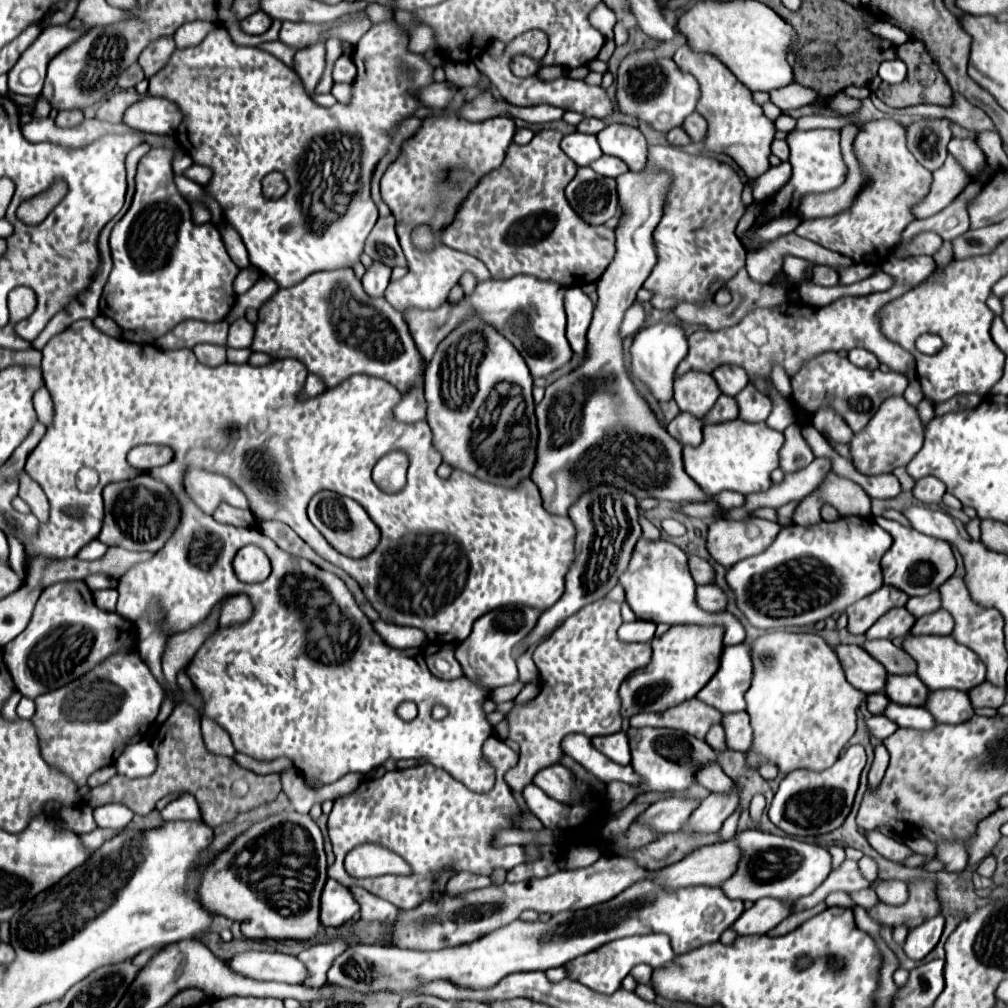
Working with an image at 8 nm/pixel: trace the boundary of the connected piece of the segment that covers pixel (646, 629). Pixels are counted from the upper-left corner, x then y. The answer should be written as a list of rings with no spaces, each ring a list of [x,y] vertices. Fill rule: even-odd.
[[[634,620],[634,622],[624,622],[618,628],[618,638],[622,642],[650,642],[654,638],[654,632],[656,632],[656,624]]]

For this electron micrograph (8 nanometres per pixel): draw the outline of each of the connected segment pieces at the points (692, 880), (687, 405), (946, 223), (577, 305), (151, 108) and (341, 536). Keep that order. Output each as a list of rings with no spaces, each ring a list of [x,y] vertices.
[[[732,838],[728,842],[702,846],[684,860],[652,874],[652,878],[672,890],[682,886],[720,886],[734,874],[740,856],[736,838]]]
[[[690,370],[674,380],[674,400],[682,412],[690,412],[696,418],[704,418],[704,414],[714,406],[720,396],[720,388],[714,378],[706,372]]]
[[[970,182],[970,184],[964,188],[964,192],[962,192],[950,206],[946,206],[942,212],[938,212],[938,214],[934,214],[934,216],[930,216],[930,218],[926,218],[926,220],[914,220],[914,222],[904,230],[902,242],[898,244],[898,248],[896,248],[894,254],[900,256],[900,258],[904,258],[904,254],[902,254],[902,250],[900,250],[902,244],[904,244],[906,240],[910,240],[914,234],[922,232],[922,230],[938,232],[944,240],[954,240],[956,236],[964,234],[964,232],[970,228],[966,204],[980,192],[980,188],[982,188],[980,182]]]
[[[568,288],[564,294],[564,306],[566,306],[564,310],[566,310],[566,318],[568,318],[566,338],[572,346],[572,350],[578,356],[584,356],[584,352],[586,352],[586,330],[588,330],[590,320],[592,320],[594,304],[590,302],[590,298],[580,288]]]
[[[146,96],[146,98],[134,102],[132,106],[128,106],[122,122],[128,124],[130,128],[144,130],[148,134],[166,136],[178,128],[178,124],[182,122],[182,114],[180,114],[178,106],[172,104],[170,100],[166,100],[166,98],[150,100]]]
[[[318,492],[308,504],[308,518],[322,532],[322,536],[342,554],[352,558],[364,558],[378,544],[378,526],[370,522],[366,512],[344,512],[344,498],[336,498],[332,492]]]

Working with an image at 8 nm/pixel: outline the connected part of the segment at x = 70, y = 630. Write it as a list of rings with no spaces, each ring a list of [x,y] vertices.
[[[60,582],[48,586],[32,612],[32,618],[22,634],[18,634],[8,646],[4,646],[4,662],[16,682],[16,688],[26,698],[36,698],[60,686],[66,686],[74,678],[86,674],[104,658],[112,656],[118,650],[128,650],[134,644],[134,624],[120,618],[116,612],[104,612],[92,602],[92,594],[84,582]]]

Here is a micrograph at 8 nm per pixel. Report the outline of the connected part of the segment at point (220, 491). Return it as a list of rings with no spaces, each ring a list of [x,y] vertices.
[[[192,470],[186,478],[186,490],[194,498],[194,502],[206,512],[212,514],[222,502],[234,506],[234,508],[246,508],[248,500],[228,478],[220,474],[208,474],[206,470]]]

